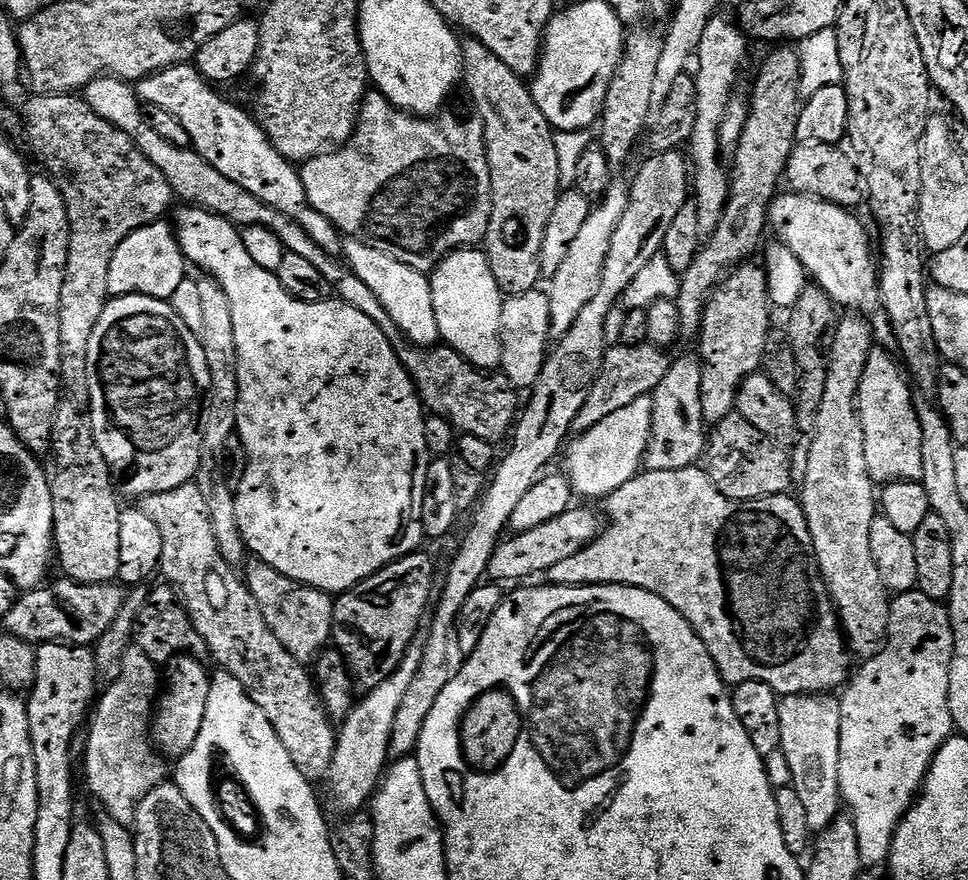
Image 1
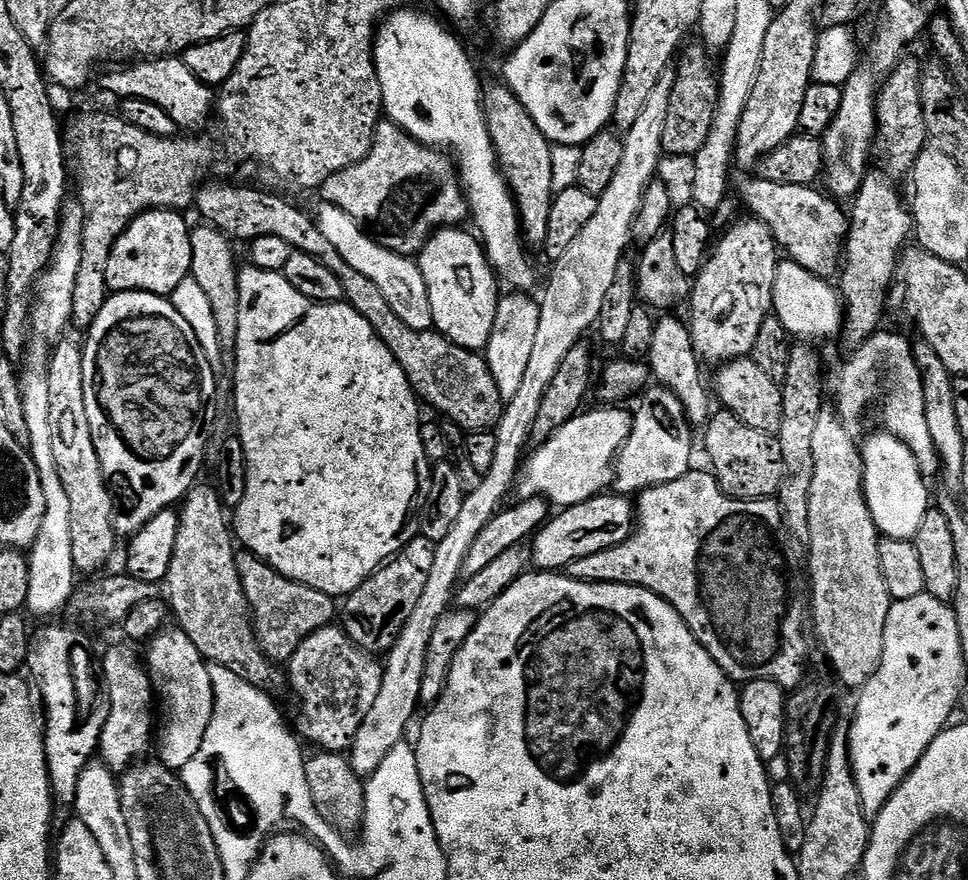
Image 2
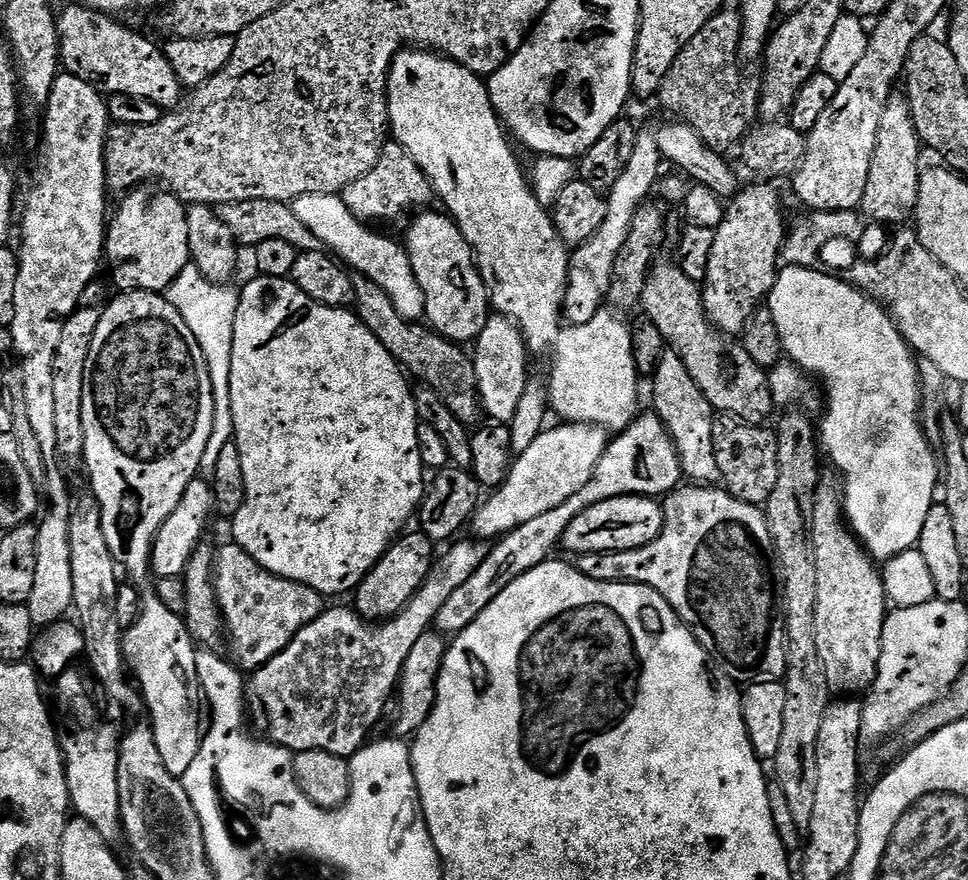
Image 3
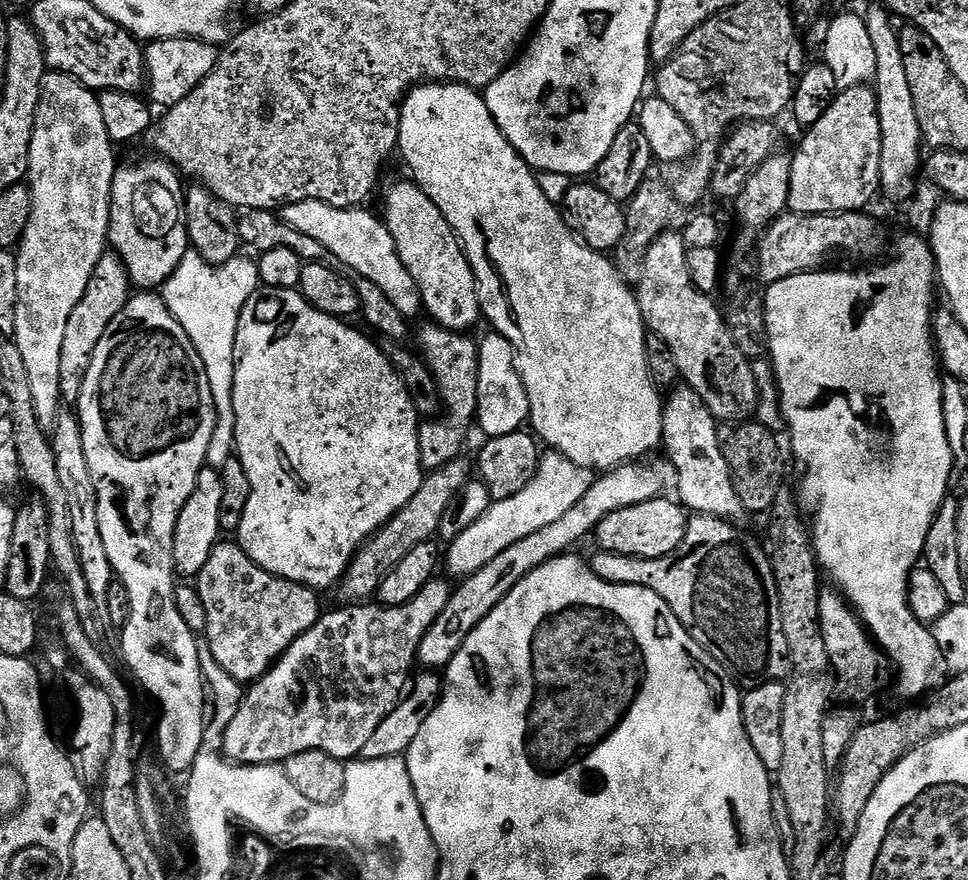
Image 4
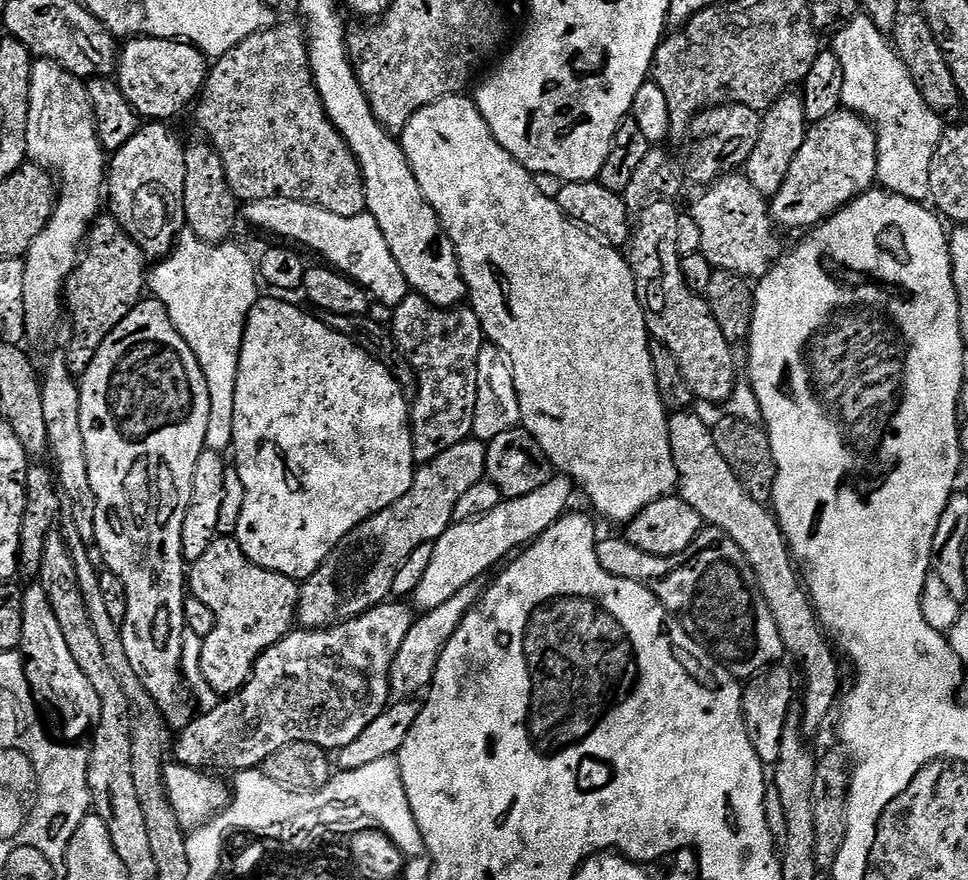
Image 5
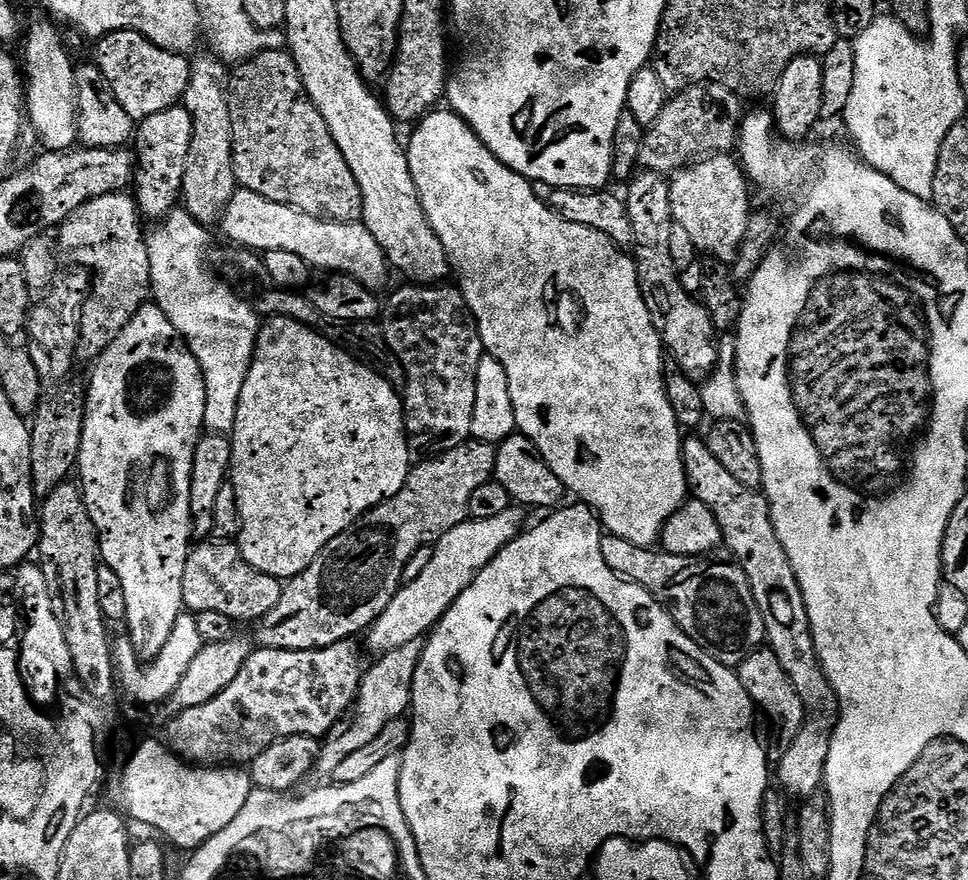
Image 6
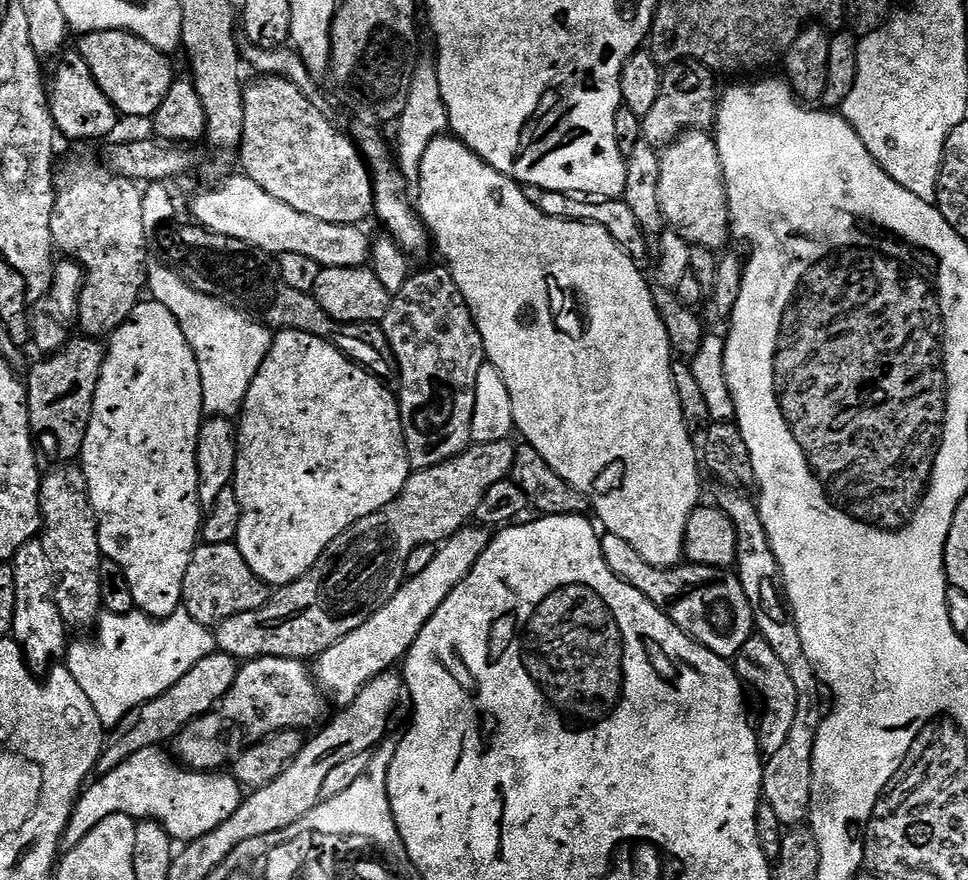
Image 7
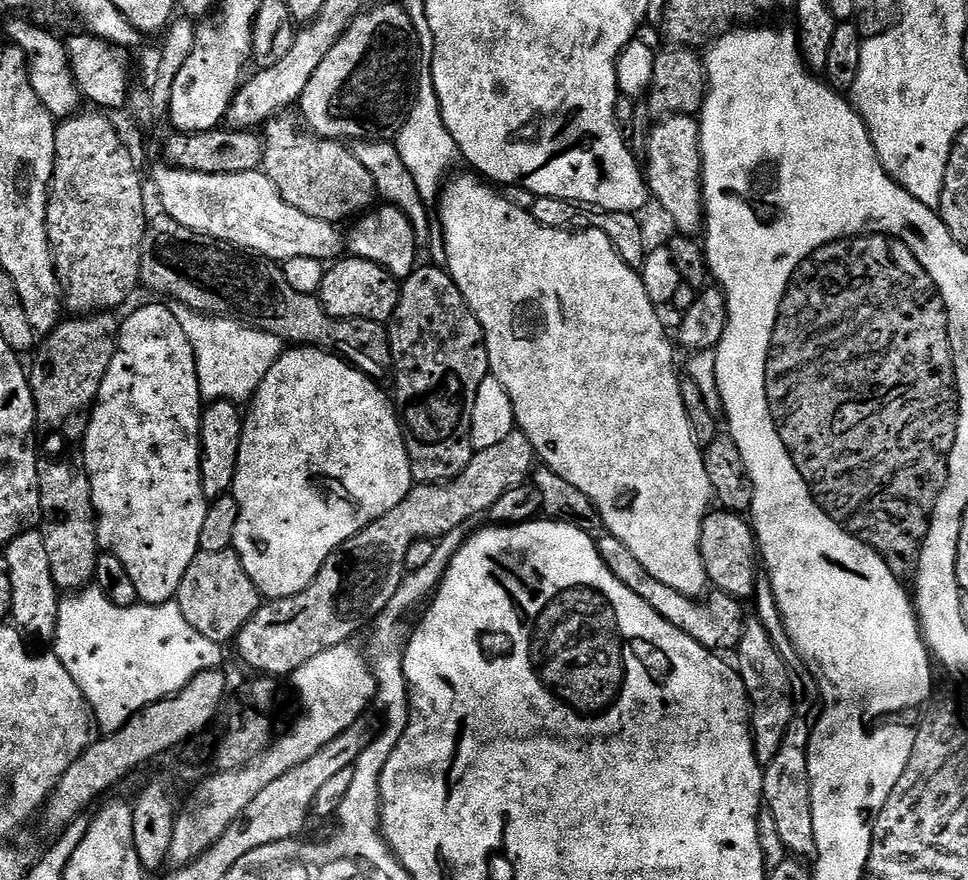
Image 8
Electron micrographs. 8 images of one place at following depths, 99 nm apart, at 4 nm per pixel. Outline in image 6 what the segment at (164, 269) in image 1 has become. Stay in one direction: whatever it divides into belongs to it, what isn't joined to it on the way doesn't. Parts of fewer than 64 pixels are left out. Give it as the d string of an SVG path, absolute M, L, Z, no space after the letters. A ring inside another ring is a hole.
M177 106L139 121L134 132L134 201L141 217L163 218L181 199L182 178L186 174L186 154L190 154L192 115Z

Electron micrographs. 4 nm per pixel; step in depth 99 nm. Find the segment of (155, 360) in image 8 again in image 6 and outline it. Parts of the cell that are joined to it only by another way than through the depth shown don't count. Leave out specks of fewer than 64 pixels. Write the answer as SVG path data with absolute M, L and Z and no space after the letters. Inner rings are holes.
M146 302L138 310L138 314L134 314L134 318L130 318L130 322L122 330L122 334L118 334L118 338L114 338L114 342L110 342L110 346L100 356L100 359L95 361L92 372L92 381L86 384L86 399L84 402L84 433L82 434L82 446L80 447L80 459L78 461L78 483L84 494L84 501L88 507L90 518L96 527L96 535L98 537L98 556L103 563L110 566L110 570L114 570L114 574L118 574L118 578L122 578L122 586L126 593L126 632L127 639L131 640L136 655L140 657L141 661L151 662L155 660L156 655L162 650L162 646L166 646L166 642L170 642L170 634L174 630L174 626L178 622L178 618L185 611L184 595L182 594L182 574L186 570L186 562L188 561L188 553L190 545L193 543L194 537L192 535L192 511L190 510L190 478L192 477L192 467L194 466L194 450L196 443L200 441L202 433L205 431L203 424L203 415L206 409L206 386L203 380L203 371L200 369L199 362L196 360L194 354L185 343L185 339L180 336L178 330L170 322L170 318L166 318L166 314L162 309L156 305L155 302Z

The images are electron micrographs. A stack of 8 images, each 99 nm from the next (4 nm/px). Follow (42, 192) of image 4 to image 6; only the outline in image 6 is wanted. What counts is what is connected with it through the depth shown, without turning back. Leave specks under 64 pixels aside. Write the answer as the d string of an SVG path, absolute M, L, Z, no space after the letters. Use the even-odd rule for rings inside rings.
M32 24L29 26L27 25L26 28L26 36L28 32L28 41L24 44L24 60L22 56L22 72L23 75L26 77L26 120L27 123L31 126L34 131L36 131L36 136L38 139L41 140L42 143L44 143L43 147L47 149L49 152L66 152L69 151L77 143L76 138L76 83L74 82L74 60L71 60L70 57L68 57L68 52L66 49L64 49L64 42L60 38L59 34L55 32L54 29L51 28L48 24Z

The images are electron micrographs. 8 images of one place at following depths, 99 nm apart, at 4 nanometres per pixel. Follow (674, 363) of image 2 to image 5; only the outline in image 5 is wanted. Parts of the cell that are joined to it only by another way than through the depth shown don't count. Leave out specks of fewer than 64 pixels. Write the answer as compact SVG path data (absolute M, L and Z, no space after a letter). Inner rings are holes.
M691 410L674 412L668 418L668 433L670 454L676 467L678 495L687 504L694 506L694 510L698 510L705 525L725 532L739 546L742 554L746 554L746 562L750 562L758 578L762 598L766 598L766 606L770 606L770 614L774 614L784 651L789 657L792 655L797 666L804 671L804 688L808 691L808 697L804 700L803 727L809 733L816 732L832 708L832 699L840 692L840 668L832 653L833 645L826 639L825 629L812 607L807 587L798 575L784 531L773 509L750 498L742 482L734 478L734 470L730 470L726 458L718 454L718 446L714 446L709 421L704 421Z

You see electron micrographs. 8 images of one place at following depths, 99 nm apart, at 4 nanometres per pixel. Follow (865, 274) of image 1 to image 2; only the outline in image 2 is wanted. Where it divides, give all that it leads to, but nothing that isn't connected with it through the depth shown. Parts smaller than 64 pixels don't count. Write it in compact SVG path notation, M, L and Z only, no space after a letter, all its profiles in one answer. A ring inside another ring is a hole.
M763 178L748 180L740 188L739 199L748 206L755 219L770 226L776 247L798 266L810 270L821 278L837 275L842 264L842 253L848 238L849 213L839 208L827 191L810 184L770 182ZM836 203L836 204L835 204ZM833 275L833 276L832 276Z

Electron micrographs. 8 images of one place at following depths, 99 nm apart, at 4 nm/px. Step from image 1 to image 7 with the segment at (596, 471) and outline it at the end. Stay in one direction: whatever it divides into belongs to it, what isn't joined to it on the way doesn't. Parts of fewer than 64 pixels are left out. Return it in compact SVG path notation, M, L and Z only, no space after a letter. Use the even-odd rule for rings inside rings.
M465 526L439 545L434 554L434 562L430 562L422 574L407 577L394 598L386 602L386 606L382 606L367 622L358 626L358 630L346 634L346 638L330 646L321 656L315 657L314 676L321 689L331 699L333 696L340 706L349 706L355 703L360 691L367 688L376 676L399 665L438 606L442 606L448 595L470 575L478 558L486 550L489 539L489 529Z

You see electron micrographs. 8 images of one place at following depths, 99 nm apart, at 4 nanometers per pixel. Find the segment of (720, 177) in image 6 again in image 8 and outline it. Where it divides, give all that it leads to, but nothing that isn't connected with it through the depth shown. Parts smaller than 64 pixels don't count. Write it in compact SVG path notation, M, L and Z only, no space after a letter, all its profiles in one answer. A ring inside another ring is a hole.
M668 114L661 122L653 123L649 135L648 151L646 153L646 179L648 190L653 201L660 203L660 208L672 219L672 224L684 236L692 236L701 231L704 226L704 192L700 186L700 171L702 158L700 157L700 122L696 116L678 116Z

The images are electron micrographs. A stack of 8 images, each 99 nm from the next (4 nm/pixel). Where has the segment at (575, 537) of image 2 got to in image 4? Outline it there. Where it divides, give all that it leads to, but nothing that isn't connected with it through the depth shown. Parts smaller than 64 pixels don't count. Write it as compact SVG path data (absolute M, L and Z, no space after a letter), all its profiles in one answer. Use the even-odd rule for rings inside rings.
M657 498L638 502L603 516L594 529L594 540L605 552L617 552L623 556L658 558L673 552L684 537L687 517L683 507L675 499Z

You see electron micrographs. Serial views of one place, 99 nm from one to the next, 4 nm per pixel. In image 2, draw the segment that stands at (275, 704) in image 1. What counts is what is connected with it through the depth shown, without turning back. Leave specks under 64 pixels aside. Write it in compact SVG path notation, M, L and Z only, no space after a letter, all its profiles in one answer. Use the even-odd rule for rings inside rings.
M211 483L193 484L178 515L178 542L174 542L174 558L170 558L166 581L166 603L174 620L176 616L175 623L184 631L186 638L198 646L200 655L209 664L232 668L238 678L256 688L267 689L274 664L256 641L252 613L248 610L242 582L238 578L238 548L234 543L229 513L219 492Z

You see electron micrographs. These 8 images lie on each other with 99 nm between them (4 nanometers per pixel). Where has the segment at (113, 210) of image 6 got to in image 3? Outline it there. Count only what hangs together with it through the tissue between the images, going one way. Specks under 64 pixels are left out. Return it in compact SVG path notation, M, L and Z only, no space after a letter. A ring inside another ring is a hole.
M100 282L86 286L80 305L72 311L62 326L62 338L54 354L54 411L56 412L58 453L68 460L79 461L84 454L86 434L82 430L82 394L86 386L86 358L90 358L90 346L94 342L94 330L106 307L106 295Z

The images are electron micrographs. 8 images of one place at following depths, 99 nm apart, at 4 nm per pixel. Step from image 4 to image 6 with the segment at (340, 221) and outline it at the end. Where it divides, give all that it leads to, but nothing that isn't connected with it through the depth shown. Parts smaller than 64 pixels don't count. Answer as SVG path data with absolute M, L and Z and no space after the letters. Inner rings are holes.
M238 190L234 198L224 210L222 217L222 229L229 236L233 245L241 248L251 248L257 253L263 254L270 250L290 250L290 254L298 254L313 269L327 270L329 272L345 272L347 276L353 276L358 282L362 282L366 287L376 290L379 284L387 278L390 273L388 259L384 257L382 246L370 234L370 230L365 228L363 223L355 224L335 224L333 220L319 220L316 216L311 216L305 212L299 212L296 208L291 208L278 202L270 202L262 198L262 194L254 194Z

